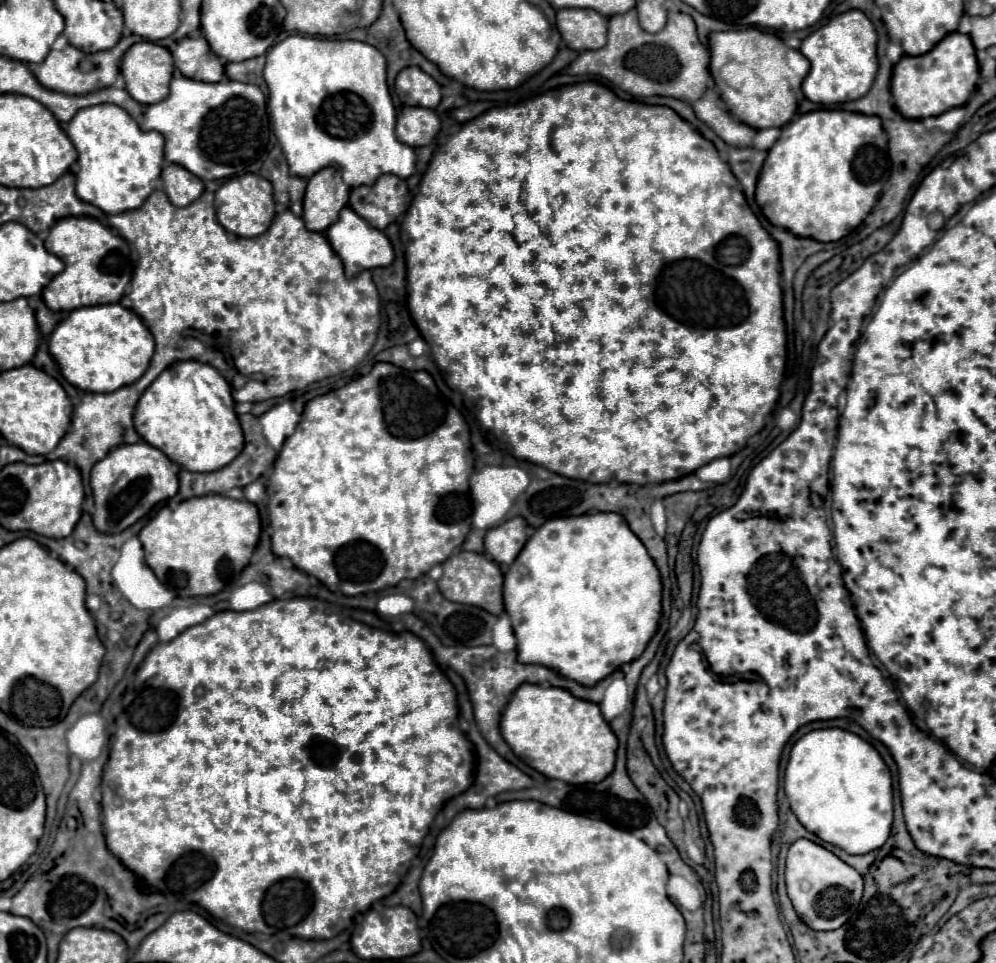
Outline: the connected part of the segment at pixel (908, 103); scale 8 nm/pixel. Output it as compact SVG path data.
M954 31L946 35L946 39L942 39L926 55L918 55L918 57L904 55L894 65L892 97L896 109L902 115L906 115L908 119L924 119L924 117L940 115L952 107L962 107L972 95L972 91L976 89L978 77L980 77L980 69L970 35Z

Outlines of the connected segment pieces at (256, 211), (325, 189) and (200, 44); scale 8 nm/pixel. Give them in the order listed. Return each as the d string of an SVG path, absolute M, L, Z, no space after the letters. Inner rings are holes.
M244 173L244 175L228 179L216 191L214 207L216 207L218 221L226 231L236 233L240 237L256 237L256 235L262 235L270 227L270 223L274 219L276 203L274 203L272 185L268 179L254 175L254 173Z
M326 167L308 179L302 219L310 231L326 231L338 221L338 213L348 205L348 187L334 167Z
M186 37L178 43L176 51L172 53L176 69L198 81L222 81L224 79L224 65L212 53L210 45L204 37Z

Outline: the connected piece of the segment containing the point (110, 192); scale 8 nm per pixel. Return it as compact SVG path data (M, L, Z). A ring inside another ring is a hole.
M114 105L84 107L66 125L66 135L70 137L70 141L78 151L80 171L76 175L76 195L82 201L104 209L104 213L122 213L122 211L138 209L154 191L154 181L160 177L162 161L164 161L162 155L164 139L162 135L158 135L158 131L148 131L148 133L140 131L138 123L126 111L122 111L122 107L114 107Z

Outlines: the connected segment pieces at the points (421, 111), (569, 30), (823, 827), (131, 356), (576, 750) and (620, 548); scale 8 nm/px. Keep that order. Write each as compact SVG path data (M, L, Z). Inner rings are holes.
M404 106L398 114L396 135L410 147L430 145L440 131L440 119L434 109Z
M558 9L556 25L570 49L600 49L606 45L608 17L590 9Z
M816 729L798 739L790 751L784 789L798 821L822 841L846 853L862 855L880 849L892 827L892 777L880 753L856 733Z
M120 303L78 307L70 311L70 315L60 321L50 335L50 355L60 365L66 381L92 393L112 393L134 383L148 369L152 353L152 333L136 313Z
M532 683L520 685L502 713L500 731L502 731L504 741L512 747L512 751L518 757L522 757L532 769L540 771L542 775L546 775L550 779L560 779L570 785L600 783L604 777L608 777L614 771L618 739L616 739L614 731L610 729L608 721L602 717L600 707L592 701L574 697L566 689L542 687L542 685L532 685Z
M586 513L580 517L550 519L540 529L536 529L536 533L528 539L526 547L520 551L518 559L512 563L510 571L504 575L504 607L506 607L506 613L512 621L512 629L514 629L516 641L518 641L516 649L518 649L520 663L546 665L568 679L574 679L586 687L592 687L598 681L610 677L624 663L632 663L634 659L638 659L638 655L642 655L642 651L646 649L646 643L652 639L652 635L658 629L658 619L662 613L662 583L660 583L658 569L656 569L654 561L650 559L646 547L642 547L642 543L638 543L638 537L630 531L630 527L622 519L622 515L618 515L618 513Z

